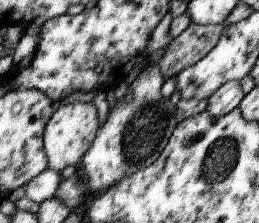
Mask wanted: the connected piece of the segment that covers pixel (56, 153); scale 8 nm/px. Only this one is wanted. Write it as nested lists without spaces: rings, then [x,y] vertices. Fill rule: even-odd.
[[[73,102],[60,104],[56,113],[51,116],[44,132],[44,148],[48,166],[60,173],[80,167],[85,153],[92,148],[95,132],[99,128],[97,110],[91,102]]]

